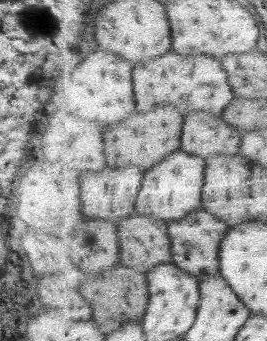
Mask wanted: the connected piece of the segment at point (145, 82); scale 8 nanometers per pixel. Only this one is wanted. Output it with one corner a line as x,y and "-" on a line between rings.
172,50
166,56
136,66
136,94
140,112
148,112
158,104
178,104
178,108
186,108
186,114
194,110
212,110
216,116
222,116
228,104
236,98
232,88
224,64
208,54
182,56

